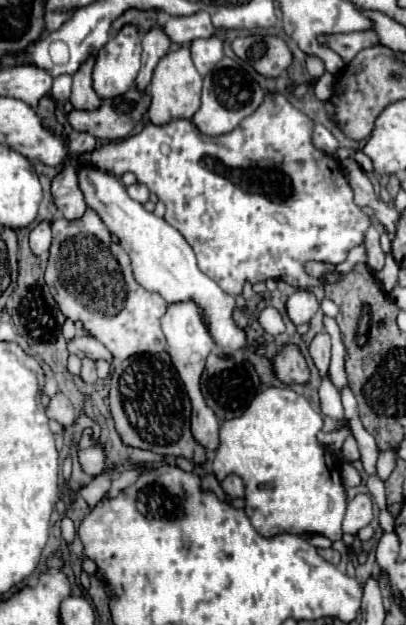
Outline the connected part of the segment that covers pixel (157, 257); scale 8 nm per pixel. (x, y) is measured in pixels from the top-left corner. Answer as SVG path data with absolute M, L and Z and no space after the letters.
M87 164L79 166L77 172L79 190L85 198L85 204L99 214L103 224L111 234L119 238L123 250L127 250L133 266L135 280L149 292L159 292L167 302L179 300L195 300L205 314L209 330L215 342L225 348L231 346L233 350L241 350L245 346L245 332L237 326L233 312L235 312L235 298L225 294L211 278L207 278L199 266L195 252L185 242L185 238L163 218L157 218L153 212L147 212L139 202L127 196L125 186L111 174L99 168L91 168Z

